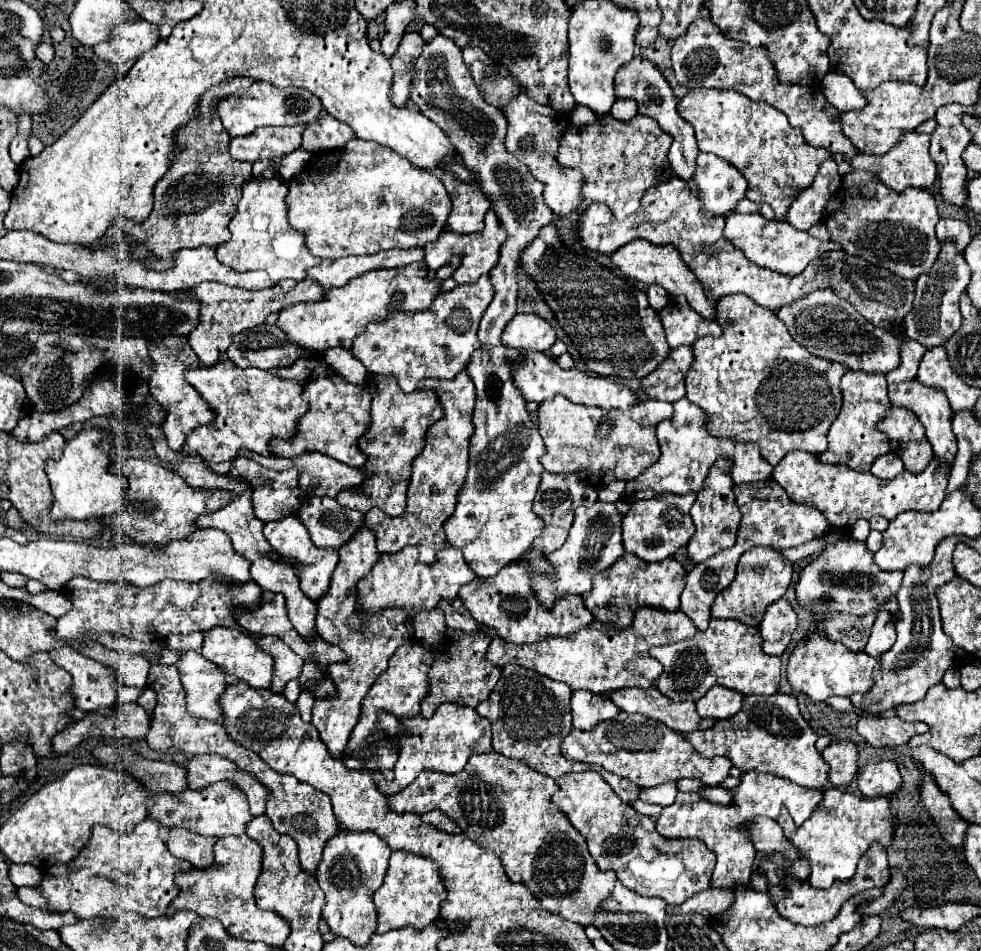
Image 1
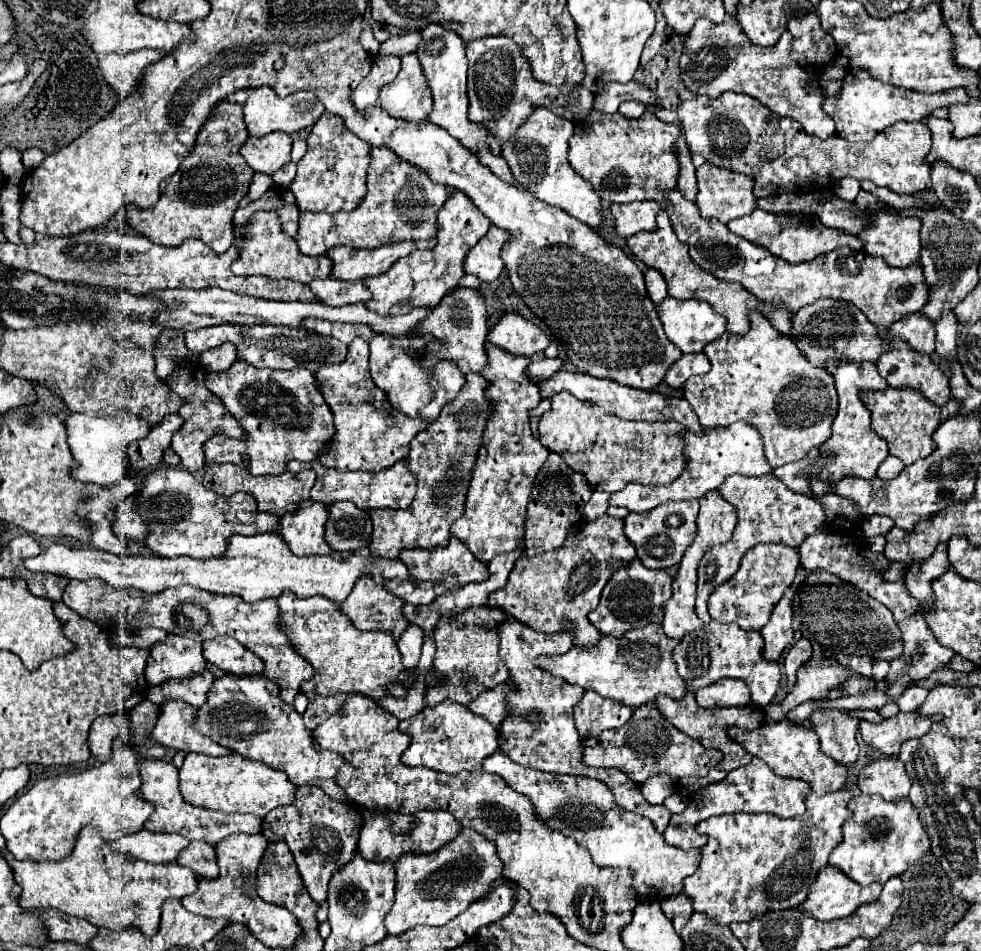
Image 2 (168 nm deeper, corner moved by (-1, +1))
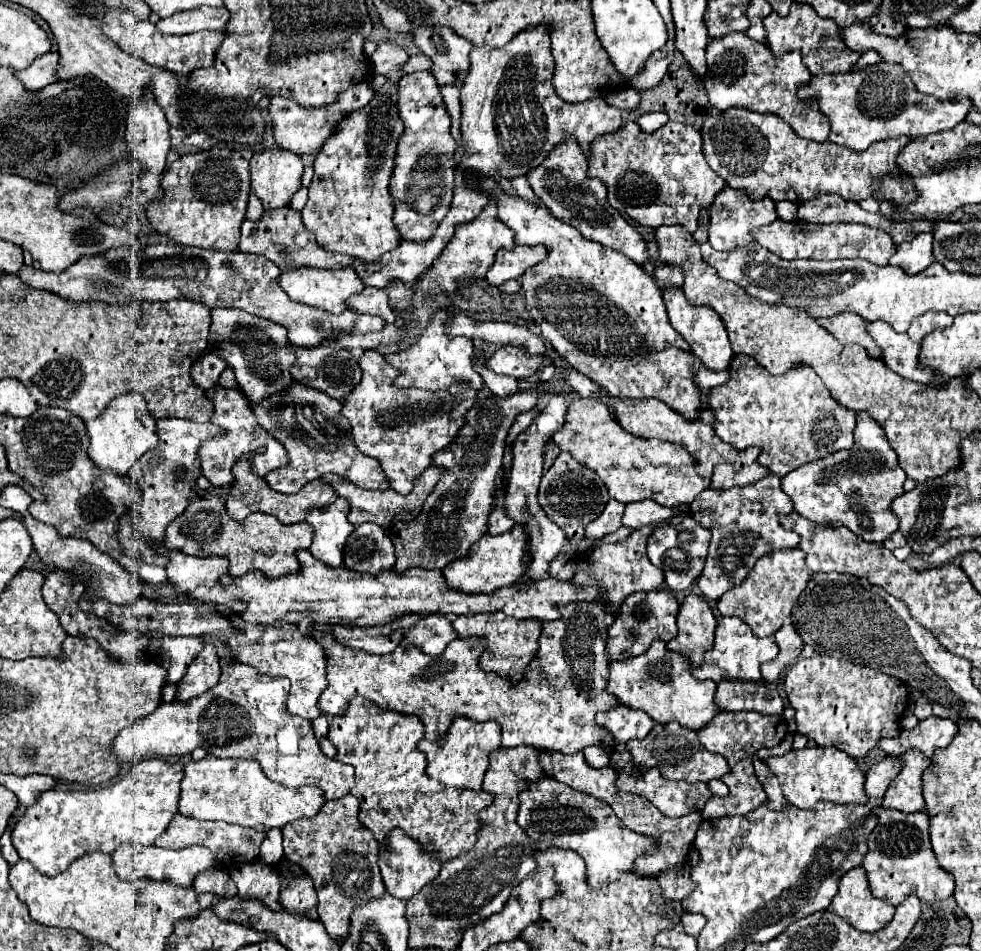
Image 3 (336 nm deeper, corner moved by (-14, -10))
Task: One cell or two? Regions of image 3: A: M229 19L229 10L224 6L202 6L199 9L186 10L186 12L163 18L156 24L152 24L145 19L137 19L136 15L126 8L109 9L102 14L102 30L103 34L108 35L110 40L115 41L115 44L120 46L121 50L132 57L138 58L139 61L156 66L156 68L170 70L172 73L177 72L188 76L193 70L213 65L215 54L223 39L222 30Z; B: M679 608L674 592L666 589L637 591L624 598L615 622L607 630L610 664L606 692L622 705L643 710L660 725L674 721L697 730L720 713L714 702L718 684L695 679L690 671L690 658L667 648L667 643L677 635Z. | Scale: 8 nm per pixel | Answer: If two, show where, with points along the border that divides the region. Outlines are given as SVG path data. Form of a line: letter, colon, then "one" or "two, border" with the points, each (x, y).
A: two, border (156, 24), (155, 26), (164, 34), (190, 33), (199, 29), (213, 29), (221, 33)
B: two, border (666, 643), (661, 639), (656, 639), (644, 652), (636, 656), (610, 661)

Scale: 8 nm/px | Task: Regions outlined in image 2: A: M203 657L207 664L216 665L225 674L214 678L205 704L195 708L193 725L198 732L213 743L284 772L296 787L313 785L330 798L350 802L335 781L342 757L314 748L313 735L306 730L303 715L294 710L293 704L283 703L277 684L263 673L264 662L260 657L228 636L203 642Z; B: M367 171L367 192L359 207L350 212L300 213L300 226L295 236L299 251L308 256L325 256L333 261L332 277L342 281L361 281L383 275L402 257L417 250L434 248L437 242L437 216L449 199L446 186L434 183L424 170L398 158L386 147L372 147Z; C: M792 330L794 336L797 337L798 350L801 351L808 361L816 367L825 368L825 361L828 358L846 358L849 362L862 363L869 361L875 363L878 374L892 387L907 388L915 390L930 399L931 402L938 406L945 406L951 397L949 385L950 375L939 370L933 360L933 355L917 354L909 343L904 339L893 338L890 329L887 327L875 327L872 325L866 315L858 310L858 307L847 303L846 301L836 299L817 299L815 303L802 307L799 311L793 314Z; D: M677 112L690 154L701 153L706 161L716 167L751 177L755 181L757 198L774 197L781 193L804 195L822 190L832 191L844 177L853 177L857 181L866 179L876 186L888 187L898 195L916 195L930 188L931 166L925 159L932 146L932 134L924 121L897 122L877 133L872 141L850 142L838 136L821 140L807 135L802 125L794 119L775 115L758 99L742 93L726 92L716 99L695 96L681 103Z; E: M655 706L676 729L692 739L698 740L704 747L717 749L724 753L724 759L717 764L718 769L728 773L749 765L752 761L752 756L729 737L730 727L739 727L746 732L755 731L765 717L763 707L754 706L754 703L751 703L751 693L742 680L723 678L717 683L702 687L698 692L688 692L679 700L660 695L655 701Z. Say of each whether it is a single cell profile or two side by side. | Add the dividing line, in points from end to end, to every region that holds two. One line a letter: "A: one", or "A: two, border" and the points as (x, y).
A: two, border (262, 672), (243, 675), (225, 674)
B: two, border (435, 238), (386, 242), (373, 248), (354, 248), (352, 246), (337, 245), (327, 251)
C: two, border (877, 328), (875, 333), (886, 342), (888, 347), (876, 362)
D: one
E: two, border (695, 692), (694, 698), (700, 706), (731, 706), (748, 704), (750, 701)

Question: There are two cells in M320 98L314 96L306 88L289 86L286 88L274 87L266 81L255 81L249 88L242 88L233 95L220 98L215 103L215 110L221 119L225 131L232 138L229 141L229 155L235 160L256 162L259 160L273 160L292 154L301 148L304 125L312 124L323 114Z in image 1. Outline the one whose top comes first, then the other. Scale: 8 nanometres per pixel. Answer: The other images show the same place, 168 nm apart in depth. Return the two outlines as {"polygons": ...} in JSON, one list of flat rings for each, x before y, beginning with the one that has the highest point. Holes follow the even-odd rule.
{"polygons":[[[255,81,249,88,242,88,233,95,220,98,215,103,215,110,230,138,246,136,260,127,309,125,323,114,320,98,306,88,289,86,274,87,266,81]],[[301,124,257,128,246,136,231,139,229,155,235,160,252,163,256,160,283,159,301,148,304,130]]]}

